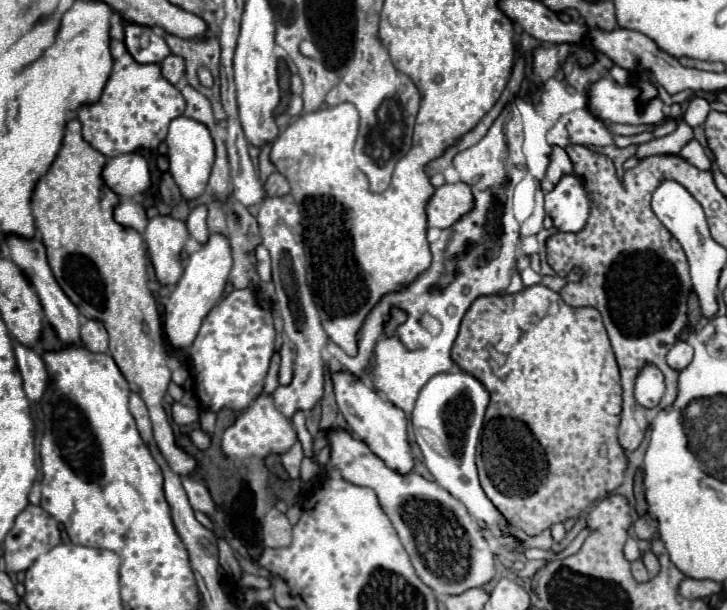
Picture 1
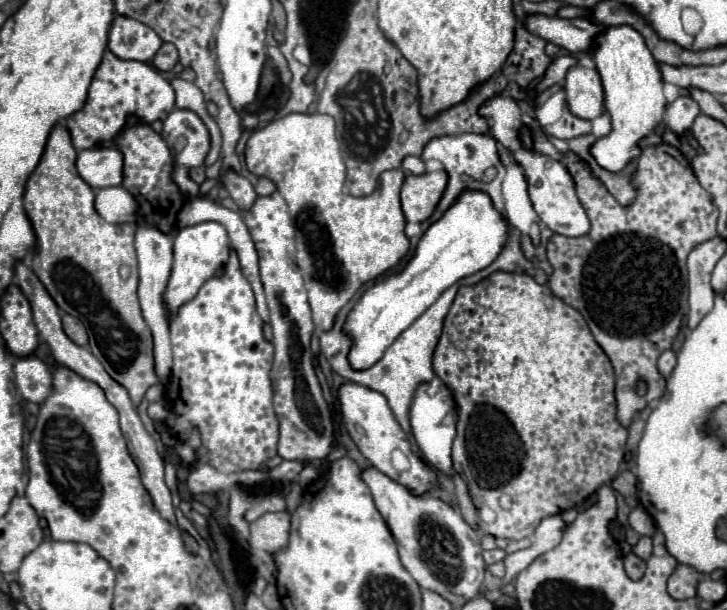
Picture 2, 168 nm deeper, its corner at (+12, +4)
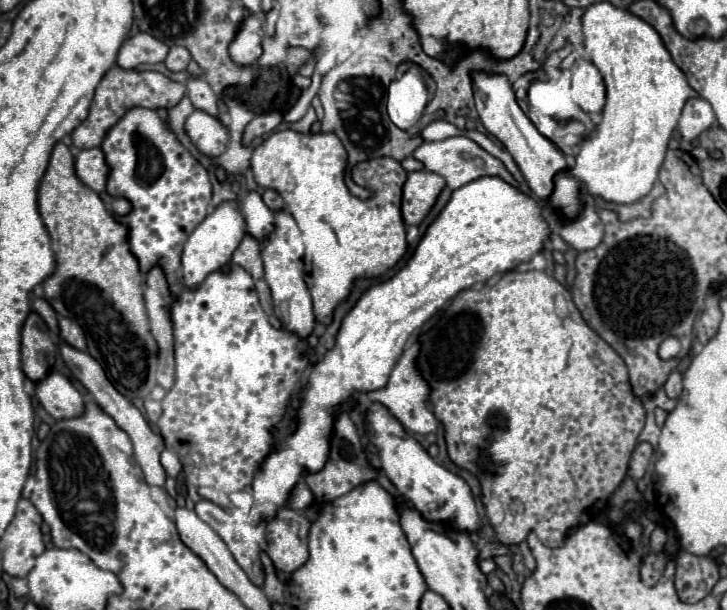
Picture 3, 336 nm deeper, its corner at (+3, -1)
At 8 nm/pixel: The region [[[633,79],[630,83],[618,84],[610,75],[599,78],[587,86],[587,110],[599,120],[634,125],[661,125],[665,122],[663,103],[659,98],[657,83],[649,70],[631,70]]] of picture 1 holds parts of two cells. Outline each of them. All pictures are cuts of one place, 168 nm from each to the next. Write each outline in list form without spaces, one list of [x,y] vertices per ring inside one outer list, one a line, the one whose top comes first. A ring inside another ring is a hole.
[[[631,70],[633,79],[629,85],[636,86],[640,90],[640,95],[636,98],[637,109],[643,111],[649,100],[659,97],[657,83],[649,70]]]
[[[610,75],[589,84],[585,95],[587,110],[599,120],[628,125],[661,125],[665,122],[659,97],[649,100],[645,109],[639,111],[636,98],[640,90],[629,83],[618,84]]]

